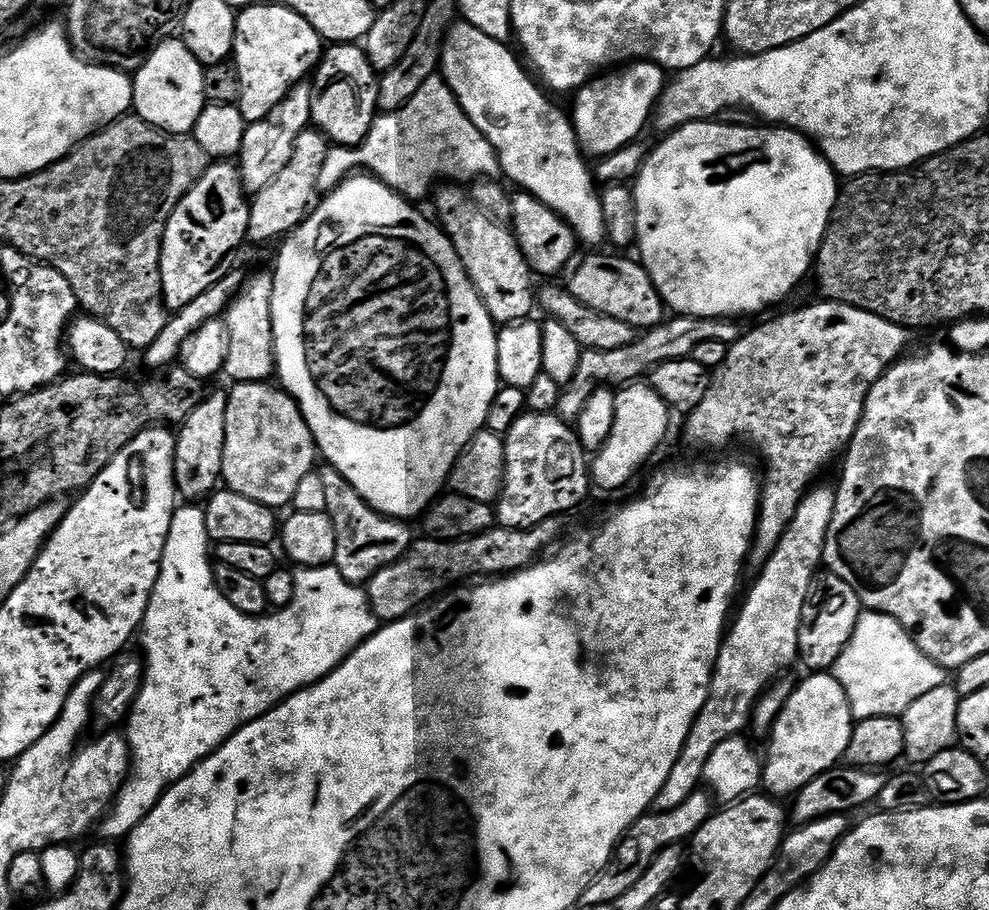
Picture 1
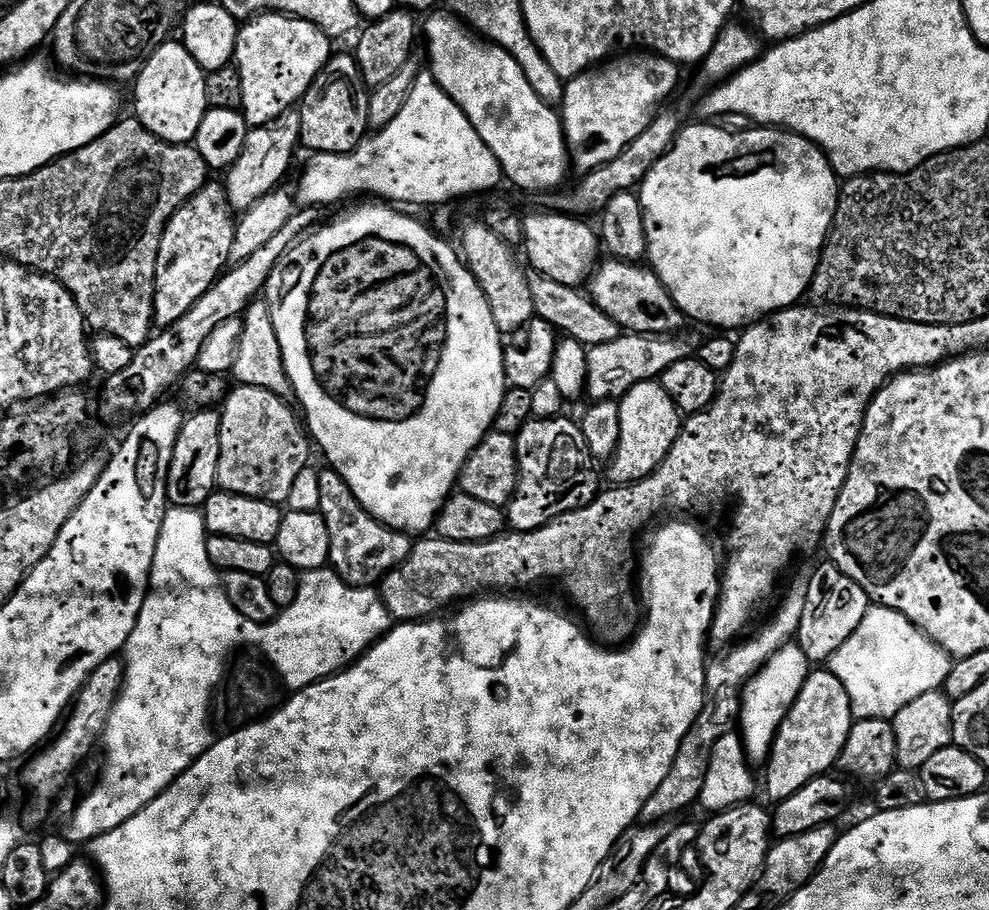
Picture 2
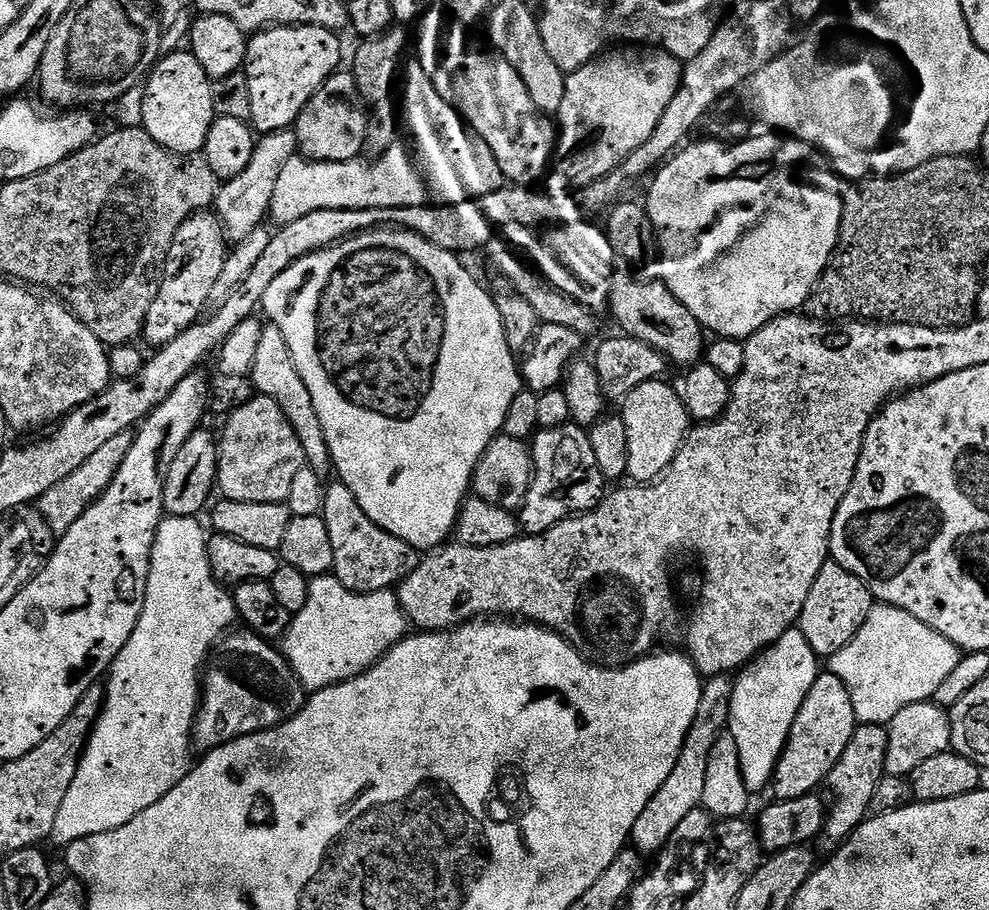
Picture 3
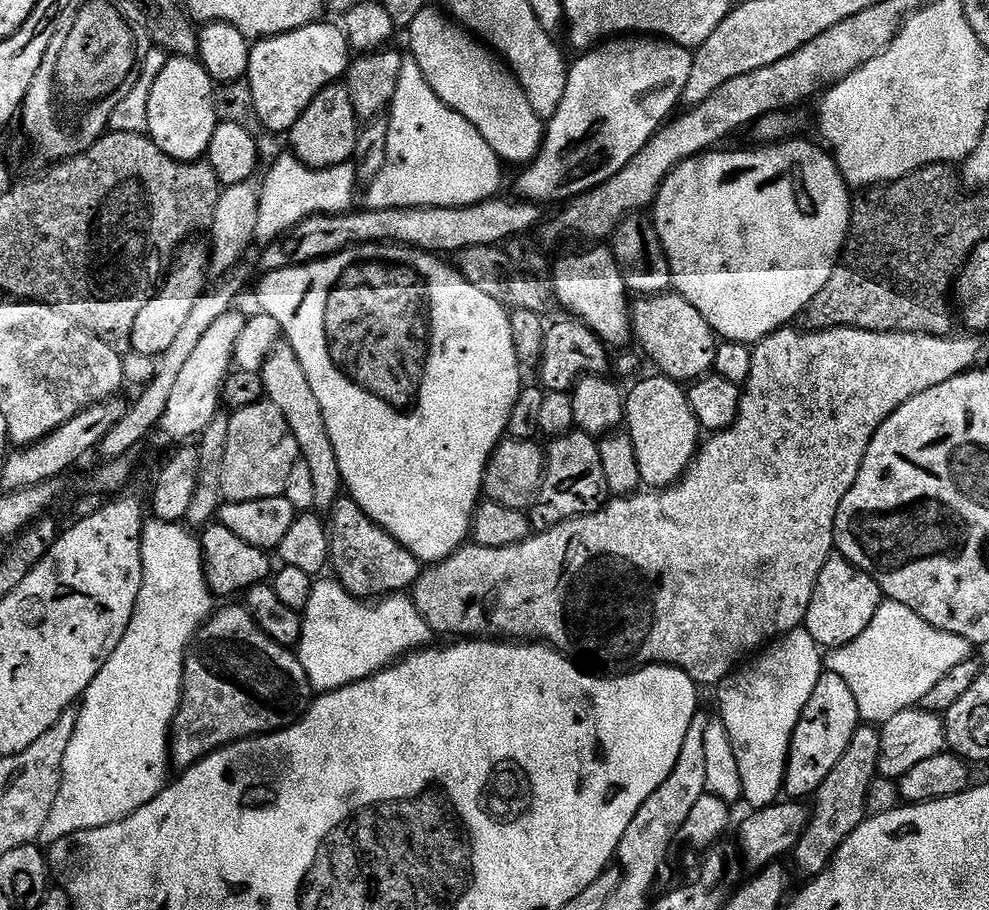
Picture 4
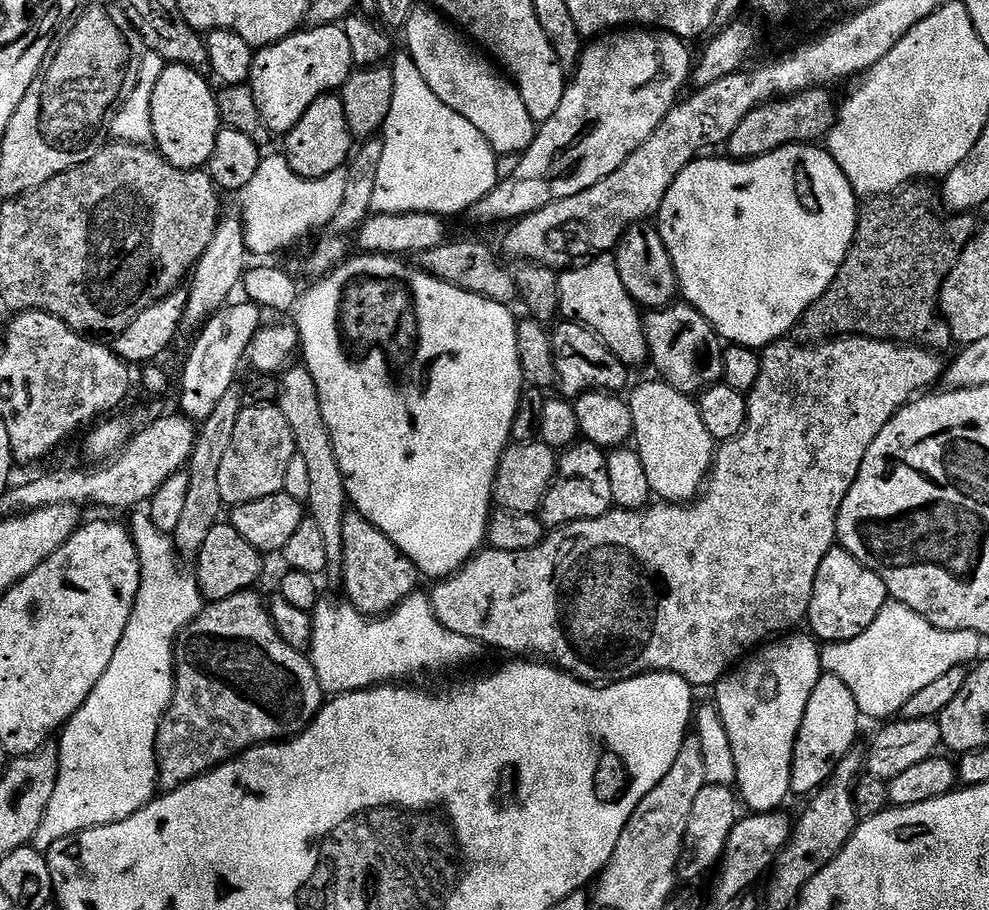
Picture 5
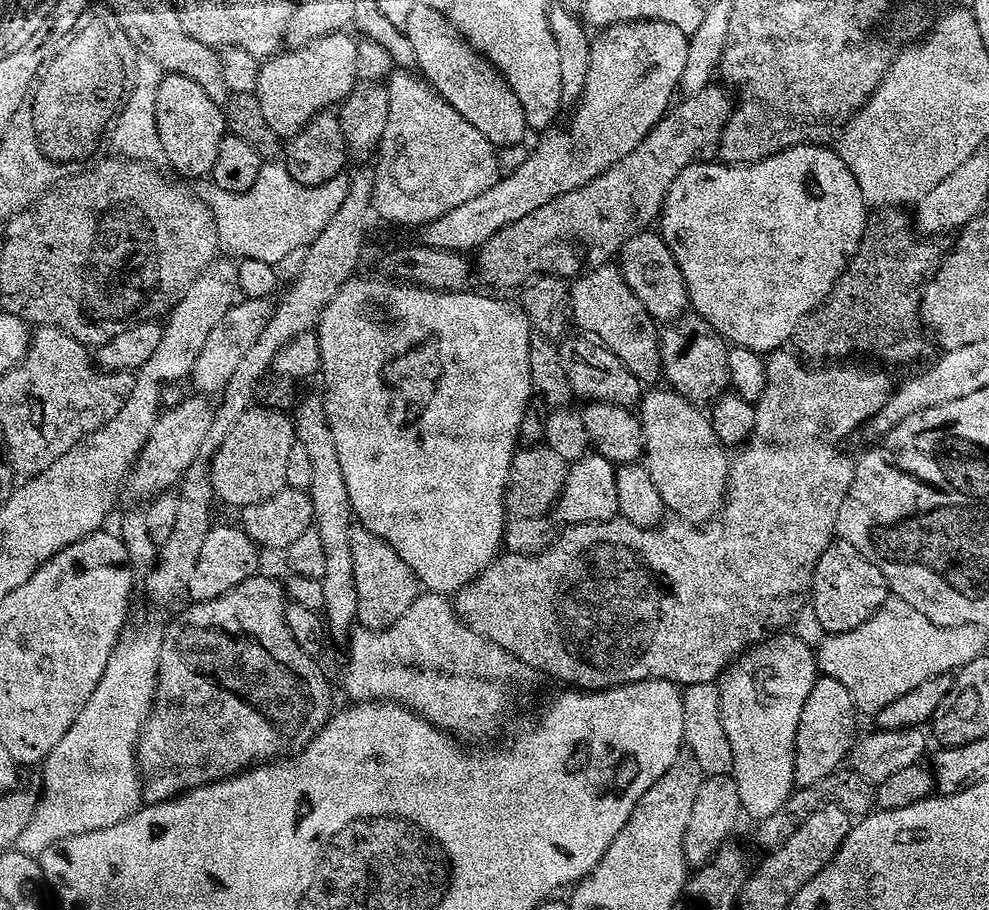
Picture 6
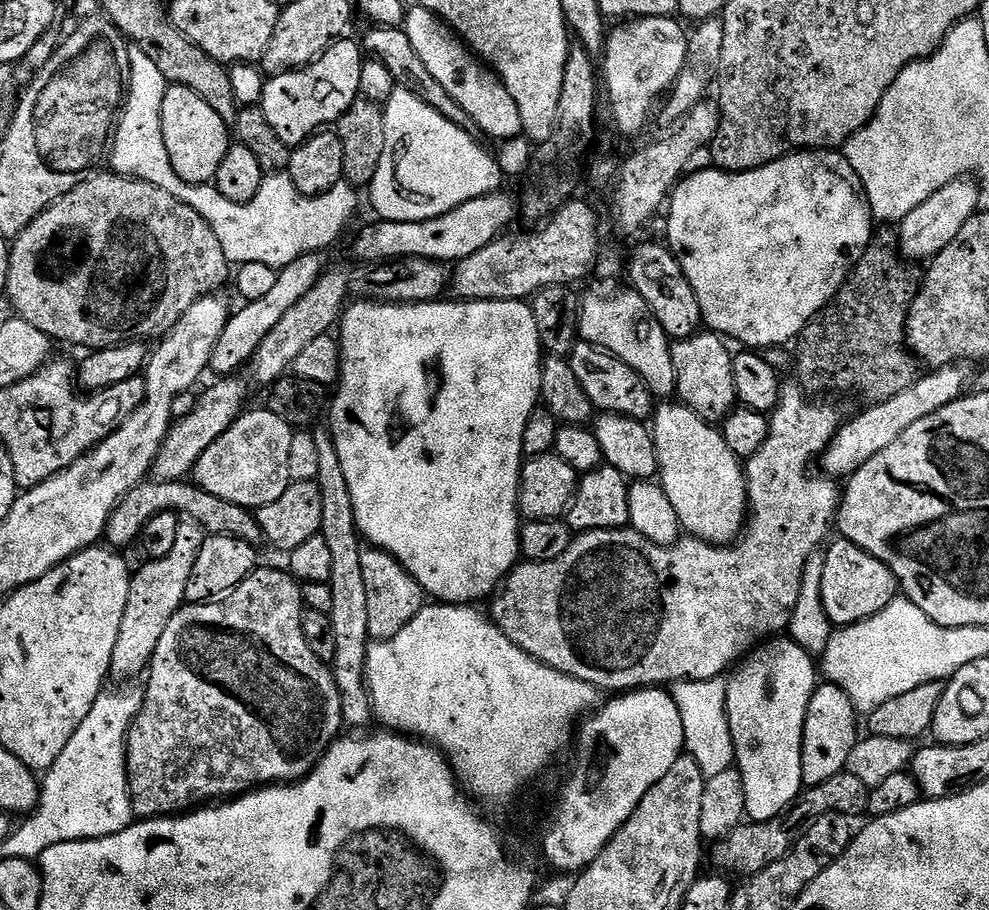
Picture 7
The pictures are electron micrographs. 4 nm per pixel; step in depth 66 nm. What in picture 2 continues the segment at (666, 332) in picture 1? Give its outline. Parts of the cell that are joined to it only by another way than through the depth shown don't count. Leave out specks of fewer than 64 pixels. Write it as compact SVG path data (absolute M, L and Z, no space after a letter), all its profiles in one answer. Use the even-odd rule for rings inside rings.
M696 332L653 336L651 334L622 334L614 342L588 349L586 396L589 401L614 400L619 402L627 392L647 380L659 381L674 362L693 359L700 351L702 336Z

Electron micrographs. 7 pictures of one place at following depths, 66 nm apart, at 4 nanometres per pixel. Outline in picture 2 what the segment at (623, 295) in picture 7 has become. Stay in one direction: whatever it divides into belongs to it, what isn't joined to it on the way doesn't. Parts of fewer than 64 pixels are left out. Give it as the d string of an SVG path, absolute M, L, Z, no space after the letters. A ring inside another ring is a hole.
M539 210L533 216L523 217L524 243L522 252L528 255L531 267L562 286L580 288L593 275L597 267L596 255L602 252L602 241L597 229L583 219L567 214L553 214L548 210Z

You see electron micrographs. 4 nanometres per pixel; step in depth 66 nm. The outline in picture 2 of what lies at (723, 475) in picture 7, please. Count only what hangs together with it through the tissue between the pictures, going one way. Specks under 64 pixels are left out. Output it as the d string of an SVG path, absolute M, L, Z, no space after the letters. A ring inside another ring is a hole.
M647 380L638 386L634 386L634 390L627 392L618 403L620 406L620 417L622 418L618 450L612 456L607 468L609 467L608 476L612 479L609 481L613 485L623 486L625 484L636 484L639 480L644 480L656 471L659 464L664 463L664 459L670 454L670 450L680 433L682 413L677 410L674 398L670 398L670 394L666 394L663 386L654 380Z

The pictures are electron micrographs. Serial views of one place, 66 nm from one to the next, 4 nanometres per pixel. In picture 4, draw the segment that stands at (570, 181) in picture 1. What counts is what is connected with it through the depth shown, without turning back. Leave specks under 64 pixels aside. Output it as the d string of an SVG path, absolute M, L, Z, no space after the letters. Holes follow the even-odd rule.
M429 6L414 18L406 30L412 43L411 59L418 62L426 82L446 106L450 106L466 122L470 122L490 142L501 161L519 166L531 164L544 140L545 121L534 114L534 106L526 98L522 86L511 71L475 35L453 22L443 11Z

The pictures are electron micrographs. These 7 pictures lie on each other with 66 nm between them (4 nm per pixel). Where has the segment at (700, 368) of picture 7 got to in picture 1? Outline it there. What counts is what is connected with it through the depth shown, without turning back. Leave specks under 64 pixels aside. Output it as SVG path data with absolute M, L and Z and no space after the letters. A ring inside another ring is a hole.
M624 254L612 255L616 256L588 256L584 261L581 259L571 269L572 277L566 281L568 292L590 306L590 310L598 310L598 314L610 314L610 318L618 318L618 322L626 322L626 326L637 330L656 328L664 323L665 302L644 265L635 259L627 260Z

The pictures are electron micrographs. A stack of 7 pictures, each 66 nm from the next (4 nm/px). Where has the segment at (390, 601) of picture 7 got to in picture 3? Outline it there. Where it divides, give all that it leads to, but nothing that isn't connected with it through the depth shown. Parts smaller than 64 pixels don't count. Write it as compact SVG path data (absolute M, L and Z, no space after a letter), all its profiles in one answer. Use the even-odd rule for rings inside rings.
M339 482L329 483L324 489L322 515L326 530L330 533L330 546L334 550L332 572L351 592L386 592L395 589L416 569L417 549L412 548L402 538L394 538L382 526L366 518L366 510L358 506L358 498Z

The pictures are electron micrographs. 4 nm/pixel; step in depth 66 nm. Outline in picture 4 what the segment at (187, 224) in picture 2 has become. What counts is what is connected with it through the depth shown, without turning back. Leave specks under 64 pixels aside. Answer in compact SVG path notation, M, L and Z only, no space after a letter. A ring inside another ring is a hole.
M185 242L176 249L171 265L173 268L169 272L167 269L166 279L159 285L160 293L157 296L156 293L149 295L142 310L138 310L138 318L134 318L134 330L130 337L131 351L153 358L161 356L183 329L189 314L194 311L194 302L198 302L198 298L206 291L207 280L210 280L210 252L205 245L203 248L200 244L192 243L196 242Z

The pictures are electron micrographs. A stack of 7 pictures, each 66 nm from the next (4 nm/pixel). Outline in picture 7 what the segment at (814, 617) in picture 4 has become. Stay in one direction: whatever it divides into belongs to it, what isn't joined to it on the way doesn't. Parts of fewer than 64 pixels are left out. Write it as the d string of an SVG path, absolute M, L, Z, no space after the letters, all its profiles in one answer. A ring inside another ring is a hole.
M843 538L833 539L823 553L822 598L824 607L832 617L833 625L847 626L870 619L874 614L886 610L892 600L897 599L898 585L890 566L878 562L866 550Z

